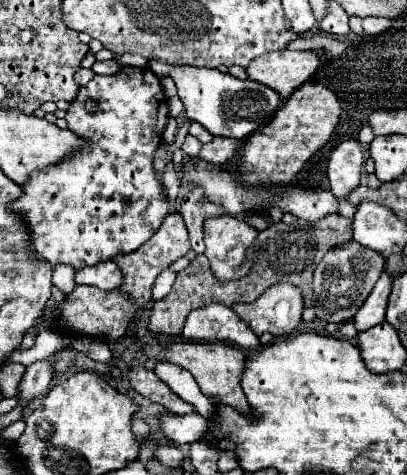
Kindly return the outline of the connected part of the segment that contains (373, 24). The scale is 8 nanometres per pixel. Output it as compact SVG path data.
M364 17L362 27L368 35L378 35L378 33L390 29L390 19L386 19L386 17Z

